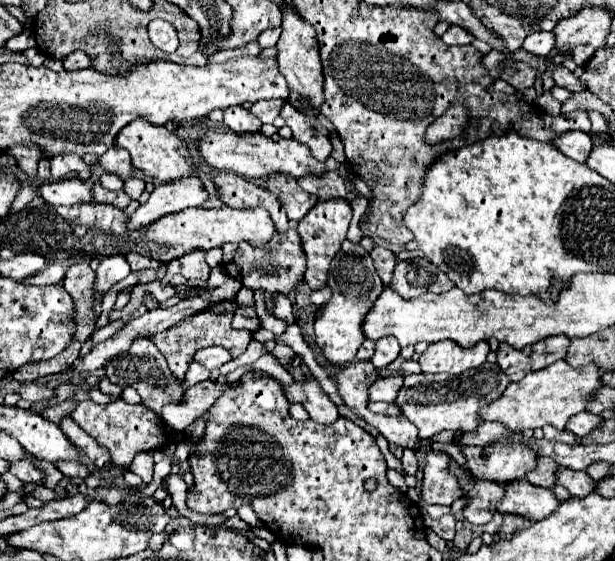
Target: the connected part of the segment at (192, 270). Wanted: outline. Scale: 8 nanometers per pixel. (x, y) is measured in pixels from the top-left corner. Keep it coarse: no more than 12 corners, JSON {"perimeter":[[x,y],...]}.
{"perimeter":[[194,249],[168,263],[160,281],[186,277],[192,287],[204,287],[210,267],[206,251]]}

